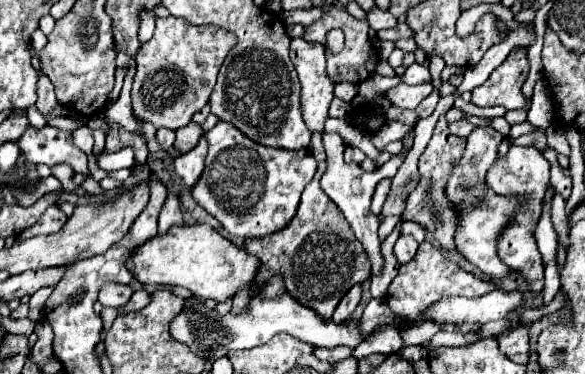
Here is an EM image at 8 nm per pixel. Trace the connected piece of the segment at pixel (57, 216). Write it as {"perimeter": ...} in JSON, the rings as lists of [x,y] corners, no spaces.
{"perimeter":[[[52,204],[52,206],[48,206],[48,210],[42,214],[40,222],[36,222],[32,228],[28,228],[28,230],[24,230],[24,232],[20,232],[20,234],[16,236],[16,242],[22,242],[22,240],[26,240],[26,238],[34,238],[34,236],[38,236],[38,234],[54,234],[56,230],[62,228],[64,220],[66,220],[66,216],[64,216],[64,212],[58,208],[58,204]]]}

